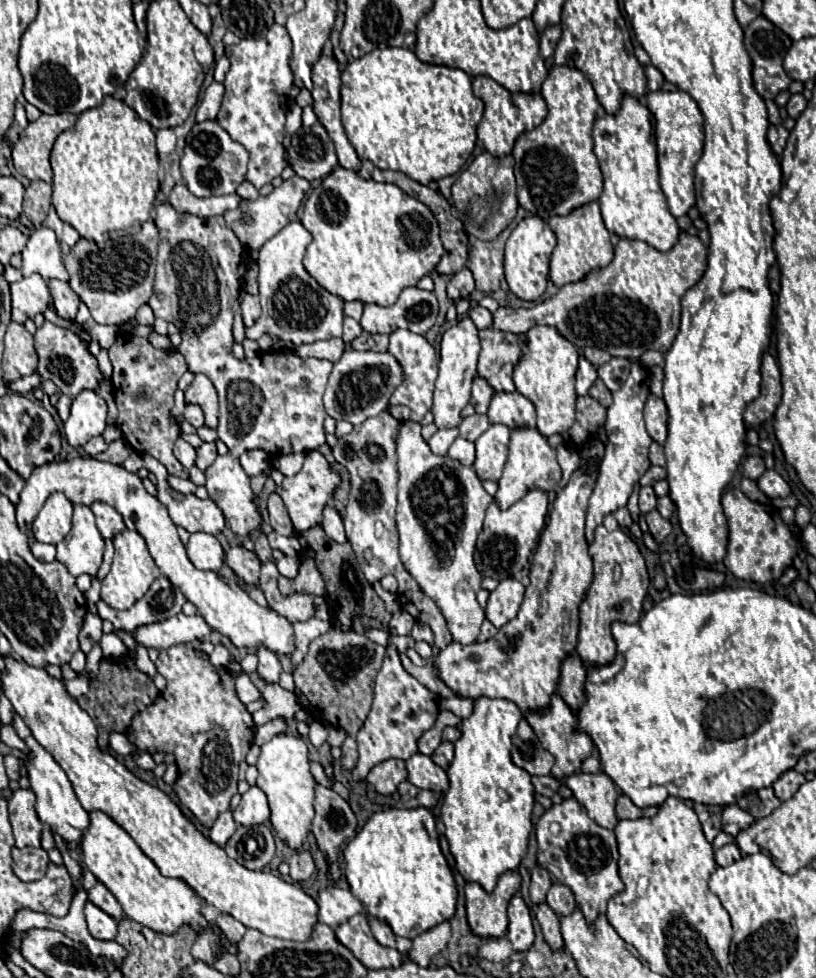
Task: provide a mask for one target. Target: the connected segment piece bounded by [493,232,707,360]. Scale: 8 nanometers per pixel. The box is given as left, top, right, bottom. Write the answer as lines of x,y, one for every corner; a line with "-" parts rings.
681,232
679,242
669,252
659,252
653,246
639,240
621,238
619,244
615,246
615,258
611,260
609,266
605,266
603,270
591,272
585,280
559,288
557,296
529,310
499,308
493,314
493,328
521,334
535,324
547,324
547,326
555,326
577,348
595,346
609,352
611,356
621,356
629,360
637,360
647,350
657,350
661,354
667,354
679,332
681,298
689,288
693,288
701,280
701,276
705,274
705,268
707,268
707,248
697,236
689,236
687,232

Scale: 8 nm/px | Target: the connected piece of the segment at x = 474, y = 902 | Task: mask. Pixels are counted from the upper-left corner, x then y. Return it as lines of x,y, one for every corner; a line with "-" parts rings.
505,872
493,894
487,894
479,884
467,884
467,922
477,936
503,938
507,934
509,918
507,904
521,886
519,872

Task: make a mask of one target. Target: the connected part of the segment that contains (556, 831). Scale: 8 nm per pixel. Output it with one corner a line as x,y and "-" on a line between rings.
575,798
553,804
539,822
537,822
537,844
539,844
539,864
551,872
551,880
565,884
573,890
579,910
589,922
597,914
605,912
607,900
623,890
623,882
617,874
617,842
615,834
607,828
601,828
587,816
583,804

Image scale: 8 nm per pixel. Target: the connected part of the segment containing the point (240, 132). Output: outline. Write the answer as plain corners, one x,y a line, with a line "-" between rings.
273,24
265,38
261,40
241,40
239,44
225,48
231,60
231,70
225,76
225,96
217,116
221,128
245,146
249,152
247,180
255,188
269,184
287,166
283,158
283,138
285,138
285,108
289,90
293,86
293,72
289,68
291,40
283,26

